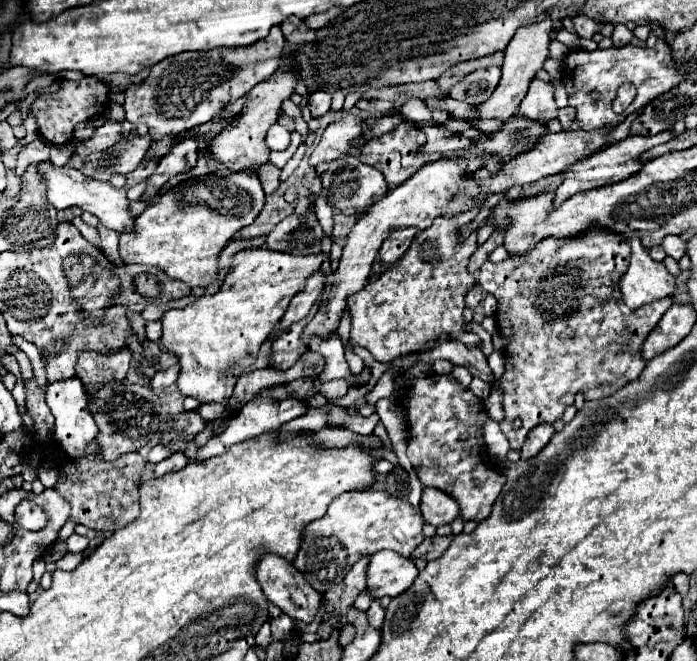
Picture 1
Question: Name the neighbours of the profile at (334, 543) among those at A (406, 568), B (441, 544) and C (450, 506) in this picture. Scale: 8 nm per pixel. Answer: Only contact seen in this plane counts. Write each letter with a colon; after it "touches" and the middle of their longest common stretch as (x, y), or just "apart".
A: touches (390, 550)
B: touches (416, 547)
C: touches (421, 515)

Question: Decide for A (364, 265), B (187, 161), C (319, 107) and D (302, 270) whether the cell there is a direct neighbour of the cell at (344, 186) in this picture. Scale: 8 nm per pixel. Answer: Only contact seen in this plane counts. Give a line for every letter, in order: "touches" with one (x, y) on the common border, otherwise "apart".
A: touches (380, 199)
B: apart
C: apart
D: apart

